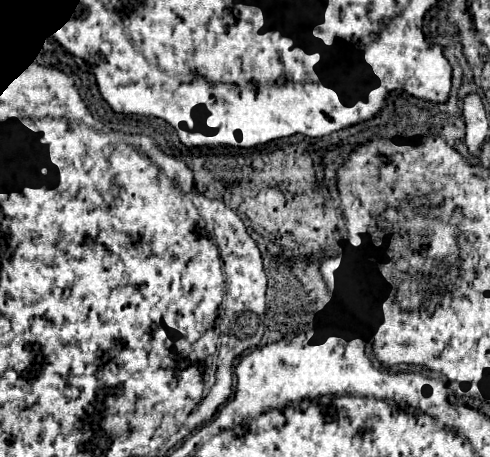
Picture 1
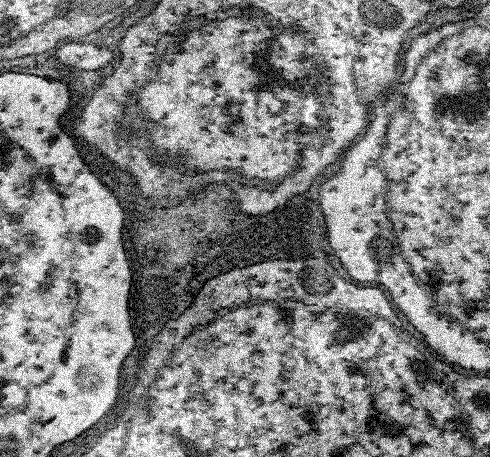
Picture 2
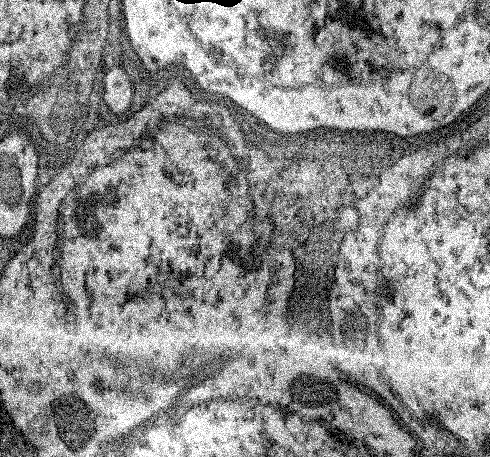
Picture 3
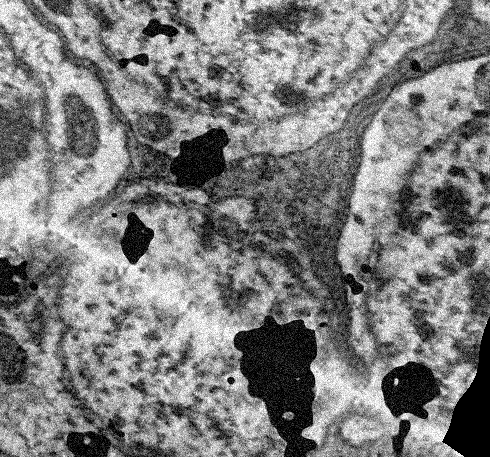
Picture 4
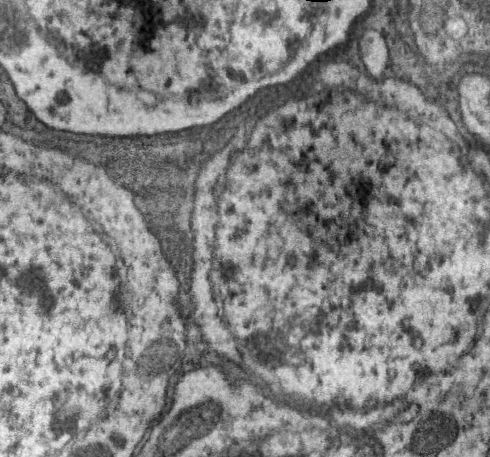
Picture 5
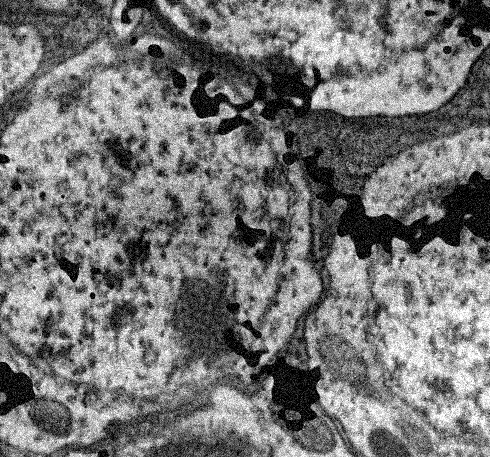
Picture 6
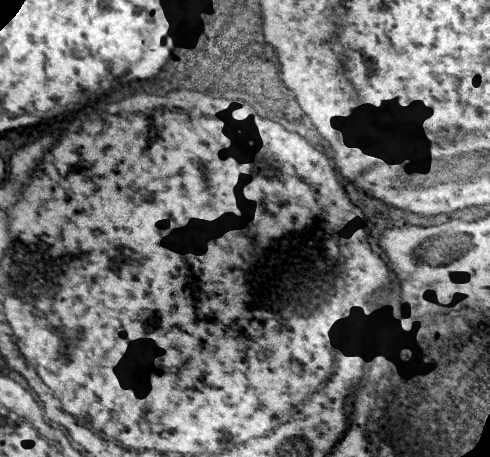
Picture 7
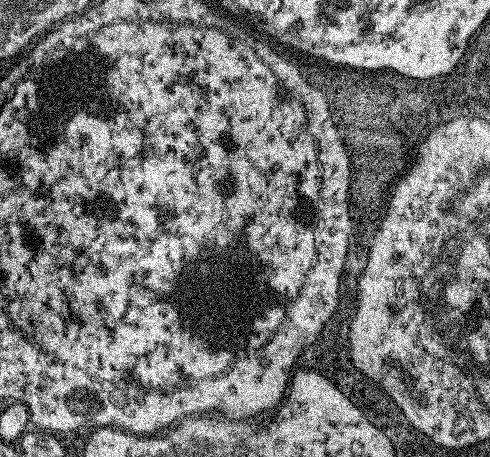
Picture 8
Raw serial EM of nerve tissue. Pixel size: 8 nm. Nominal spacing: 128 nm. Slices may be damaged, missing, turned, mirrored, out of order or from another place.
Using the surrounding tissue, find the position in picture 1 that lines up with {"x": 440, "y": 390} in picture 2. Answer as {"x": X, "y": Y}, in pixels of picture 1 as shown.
{"x": 125, "y": 447}

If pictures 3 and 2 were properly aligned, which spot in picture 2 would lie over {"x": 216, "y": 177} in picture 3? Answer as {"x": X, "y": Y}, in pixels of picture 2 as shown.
{"x": 157, "y": 157}

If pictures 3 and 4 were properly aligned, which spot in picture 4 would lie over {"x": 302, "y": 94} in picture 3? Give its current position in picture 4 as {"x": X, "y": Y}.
{"x": 364, "y": 246}

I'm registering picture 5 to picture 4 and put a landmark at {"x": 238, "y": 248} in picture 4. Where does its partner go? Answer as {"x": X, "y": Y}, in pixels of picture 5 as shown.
{"x": 255, "y": 225}

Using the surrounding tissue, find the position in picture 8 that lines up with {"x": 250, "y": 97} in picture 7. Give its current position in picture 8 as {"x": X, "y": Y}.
{"x": 346, "y": 169}

